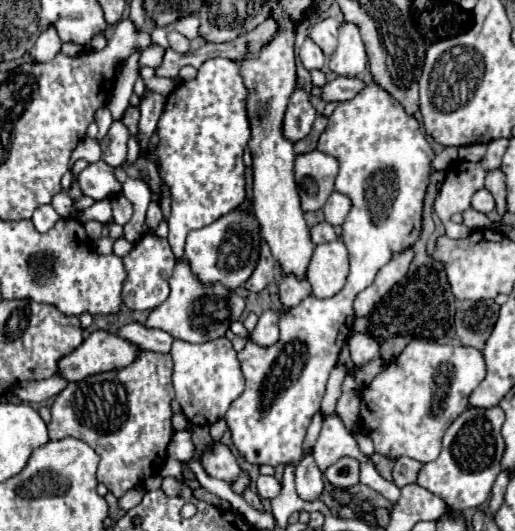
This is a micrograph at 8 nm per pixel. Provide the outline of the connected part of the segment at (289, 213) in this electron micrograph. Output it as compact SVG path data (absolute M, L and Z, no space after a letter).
M290 16L278 26L278 32L268 44L262 46L258 56L234 60L240 66L244 86L248 88L246 112L250 120L250 142L252 152L252 172L254 172L254 214L260 222L262 238L268 242L274 258L280 262L286 274L296 274L298 278L306 276L308 262L314 252L310 240L310 230L302 216L300 198L294 182L294 142L284 138L282 122L288 108L288 100L296 90L296 66L294 66L294 22Z

